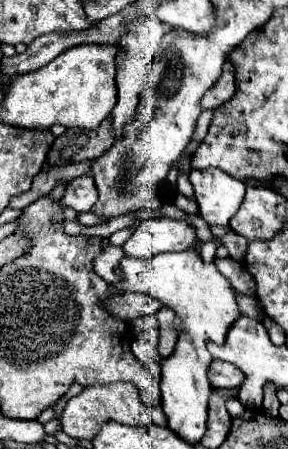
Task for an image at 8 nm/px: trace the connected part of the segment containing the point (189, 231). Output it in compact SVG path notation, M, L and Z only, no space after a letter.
M153 217L143 221L123 245L127 257L147 259L165 251L183 251L195 243L195 229L177 219Z

